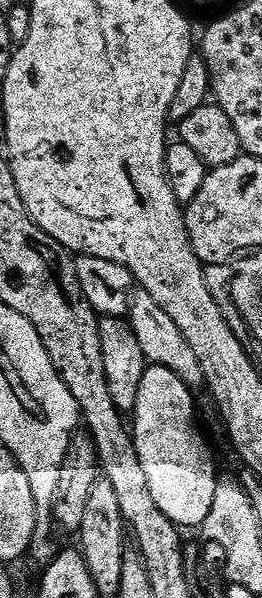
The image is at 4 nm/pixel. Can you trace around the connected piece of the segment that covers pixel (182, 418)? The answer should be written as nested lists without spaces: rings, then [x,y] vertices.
[[[148,366],[145,377],[141,377],[141,389],[137,392],[137,405],[133,412],[133,434],[137,445],[137,457],[141,457],[141,465],[145,469],[145,477],[149,480],[149,490],[153,493],[153,501],[157,501],[157,509],[169,517],[176,527],[202,528],[205,517],[213,509],[213,493],[217,493],[220,476],[215,475],[215,459],[211,456],[211,447],[195,420],[195,399],[192,388],[188,387],[177,373],[164,367]]]

